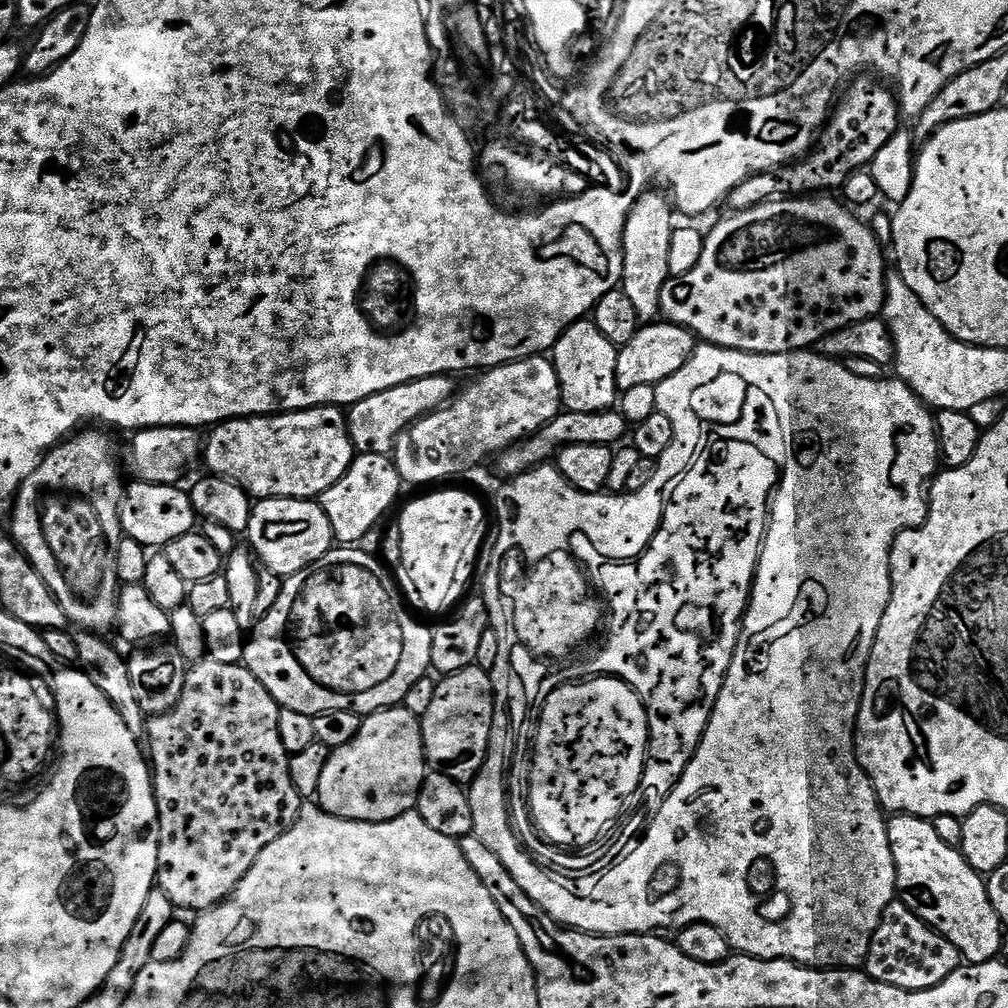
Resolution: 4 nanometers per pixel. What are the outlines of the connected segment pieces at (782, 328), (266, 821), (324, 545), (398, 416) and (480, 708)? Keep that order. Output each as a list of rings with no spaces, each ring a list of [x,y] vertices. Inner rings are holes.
[[[804,194],[799,198],[788,198],[792,200],[773,198],[750,210],[728,214],[725,220],[720,220],[713,226],[712,233],[709,231],[705,235],[702,258],[698,258],[698,266],[694,266],[694,270],[690,270],[690,274],[671,277],[662,286],[660,316],[669,324],[689,328],[705,345],[713,348],[729,348],[739,352],[753,352],[754,354],[786,354],[787,352],[808,350],[819,345],[820,340],[832,332],[837,332],[863,320],[879,317],[884,311],[885,249],[872,233],[871,227],[865,221],[863,224],[856,217],[859,215],[847,203],[841,202],[839,199],[837,199],[838,201],[831,200],[832,198],[828,194]]]
[[[211,658],[195,661],[185,671],[183,677],[184,689],[178,698],[178,702],[160,716],[153,716],[146,724],[146,756],[150,761],[152,774],[152,789],[156,791],[156,805],[158,806],[158,818],[160,819],[160,837],[158,838],[158,870],[156,871],[156,887],[160,888],[166,898],[170,898],[173,909],[185,908],[191,914],[209,912],[214,906],[221,904],[227,896],[231,896],[235,888],[245,883],[248,879],[250,866],[258,862],[258,854],[270,846],[289,824],[296,821],[302,807],[302,797],[298,790],[294,790],[294,782],[290,778],[290,766],[288,765],[290,753],[286,746],[282,746],[282,734],[278,734],[278,718],[280,717],[280,705],[276,703],[271,694],[250,674],[250,670],[243,663],[227,664]]]
[[[315,499],[262,500],[253,503],[246,539],[252,543],[251,551],[258,557],[259,563],[282,578],[318,562],[318,558],[334,547],[330,518],[326,518]]]
[[[451,375],[427,376],[406,382],[402,386],[394,386],[390,390],[382,390],[378,394],[370,394],[370,398],[362,398],[362,402],[351,405],[347,409],[348,433],[353,449],[360,454],[378,454],[387,456],[392,451],[396,436],[402,434],[411,424],[423,416],[444,407],[446,401],[457,391]]]
[[[475,666],[449,672],[437,683],[430,710],[426,710],[420,722],[424,758],[431,771],[446,774],[446,778],[459,784],[471,785],[488,756],[495,701],[490,673]]]

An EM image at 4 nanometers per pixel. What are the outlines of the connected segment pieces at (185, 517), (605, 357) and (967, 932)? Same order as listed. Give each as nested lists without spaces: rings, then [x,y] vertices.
[[[132,482],[123,489],[120,497],[119,531],[124,536],[134,538],[134,542],[149,550],[162,550],[174,538],[193,531],[197,527],[198,517],[192,497],[183,487],[174,484],[145,484]]]
[[[585,318],[582,320],[575,320],[562,335],[556,340],[556,345],[550,349],[550,359],[552,364],[556,367],[556,373],[558,374],[558,382],[560,383],[560,398],[563,407],[570,412],[607,412],[617,403],[618,389],[616,387],[616,354],[618,348],[617,345],[610,342],[610,338],[606,338],[606,334],[602,334],[602,330],[598,330],[598,326],[591,319]]]
[[[893,815],[888,820],[888,837],[896,867],[896,891],[906,907],[946,937],[967,963],[997,959],[1005,933],[1000,933],[1000,919],[990,906],[985,877],[969,866],[960,849],[946,846],[938,838],[935,823],[922,816]]]

